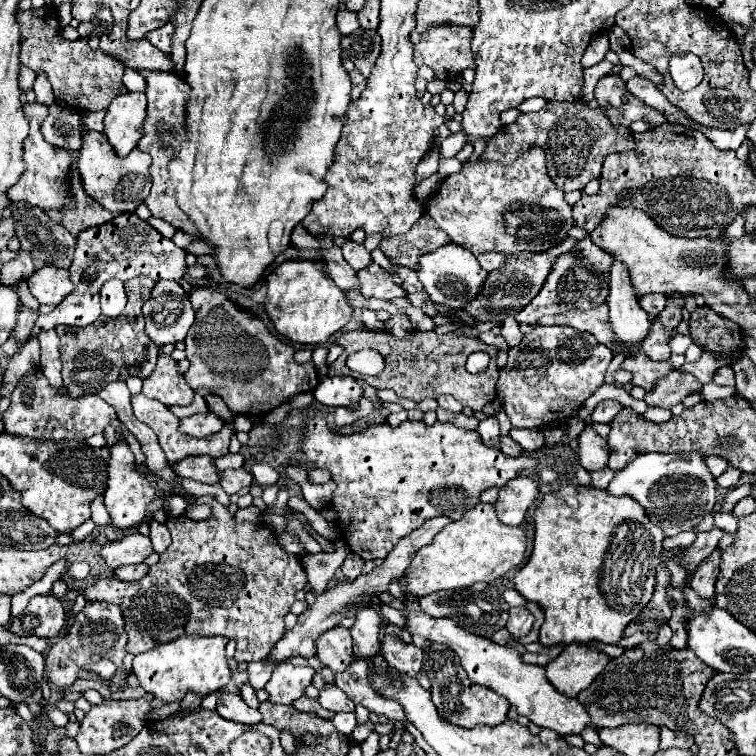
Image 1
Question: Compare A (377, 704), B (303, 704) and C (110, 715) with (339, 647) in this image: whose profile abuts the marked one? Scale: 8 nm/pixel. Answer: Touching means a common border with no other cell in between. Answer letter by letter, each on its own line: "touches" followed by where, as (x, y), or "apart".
A: touches (345, 667)
B: apart
C: apart

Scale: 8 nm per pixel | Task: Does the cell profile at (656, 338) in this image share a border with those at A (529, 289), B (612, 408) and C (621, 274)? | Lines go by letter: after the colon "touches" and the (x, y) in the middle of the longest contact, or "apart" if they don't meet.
A: apart
B: apart
C: touches (646, 336)

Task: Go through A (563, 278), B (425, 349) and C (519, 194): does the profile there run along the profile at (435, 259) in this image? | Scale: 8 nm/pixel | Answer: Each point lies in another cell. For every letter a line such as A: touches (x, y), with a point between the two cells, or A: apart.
A: apart
B: apart
C: touches (464, 248)

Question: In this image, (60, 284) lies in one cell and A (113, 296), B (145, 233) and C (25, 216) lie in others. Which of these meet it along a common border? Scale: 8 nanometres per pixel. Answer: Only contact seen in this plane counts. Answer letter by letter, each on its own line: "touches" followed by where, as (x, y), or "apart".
A: apart
B: touches (72, 288)
C: touches (57, 266)

